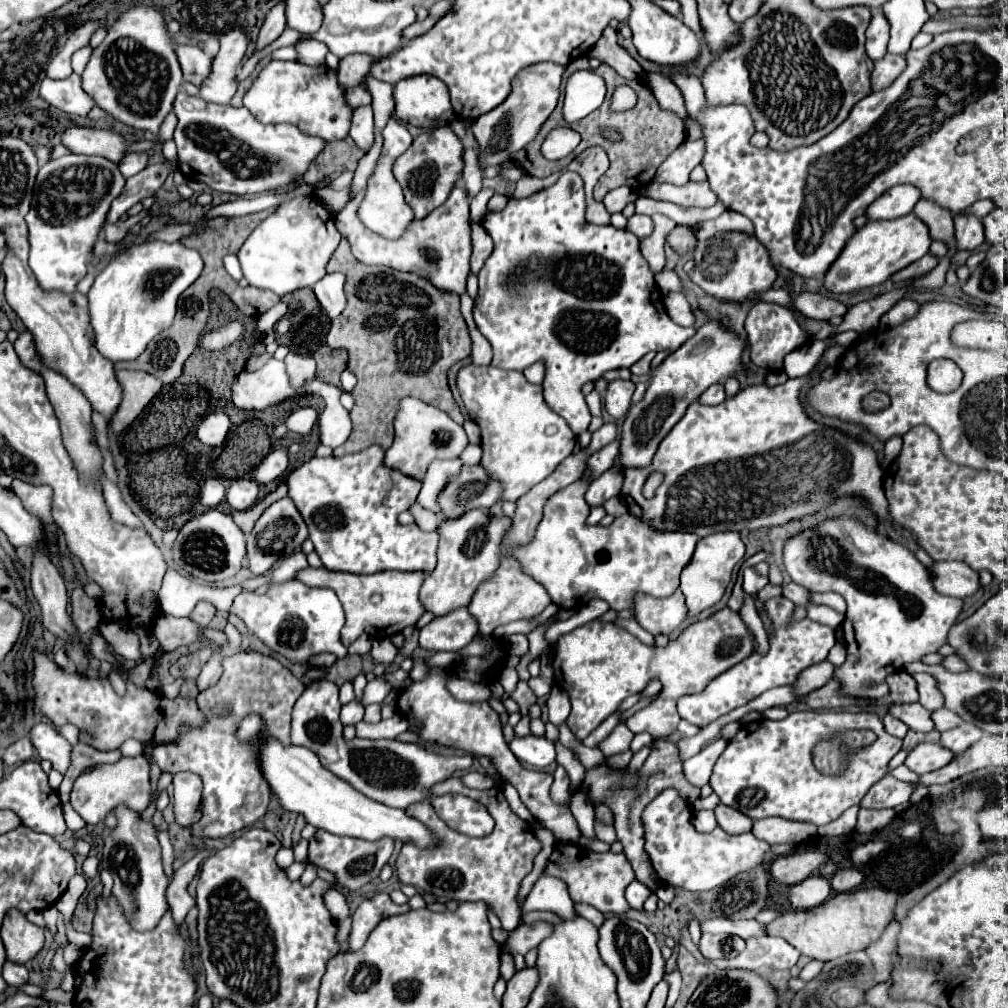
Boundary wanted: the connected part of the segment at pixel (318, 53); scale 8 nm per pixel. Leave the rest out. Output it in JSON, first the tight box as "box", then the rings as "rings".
{"box":[295,40,329,66],"rings":[[[303,40],[295,48],[297,48],[297,54],[299,54],[297,60],[307,64],[307,66],[323,66],[325,54],[329,52],[329,48],[323,42],[317,42],[317,40]]]}

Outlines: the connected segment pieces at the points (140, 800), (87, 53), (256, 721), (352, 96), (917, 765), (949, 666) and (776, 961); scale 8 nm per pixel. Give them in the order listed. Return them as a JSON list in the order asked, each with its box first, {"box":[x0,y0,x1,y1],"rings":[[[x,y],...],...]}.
[{"box":[71,756,151,824],"rings":[[[143,756],[121,758],[117,764],[99,764],[93,770],[81,774],[71,790],[71,806],[87,824],[99,824],[117,806],[143,812],[143,808],[149,804],[149,790],[151,786],[147,760]]]},{"box":[73,46,91,74],"rings":[[[85,46],[85,48],[77,50],[77,52],[73,54],[73,72],[81,74],[81,70],[87,66],[85,62],[87,62],[89,58],[91,58],[91,46]]]},{"box":[237,714,263,740],"rings":[[[249,714],[245,720],[241,720],[241,726],[239,726],[239,732],[237,736],[241,740],[253,740],[261,734],[263,730],[263,724],[261,724],[261,718],[257,714]]]},{"box":[347,86,371,108],"rings":[[[355,86],[351,90],[347,90],[347,104],[353,106],[353,108],[359,108],[363,104],[371,104],[371,94],[365,86]]]},{"box":[905,742,955,774],"rings":[[[925,742],[925,744],[915,746],[909,752],[909,756],[905,760],[905,766],[909,766],[917,774],[927,774],[927,772],[933,772],[933,770],[939,770],[939,768],[947,766],[953,758],[955,758],[955,752],[947,750],[945,746]]]},{"box":[941,656,967,672],"rings":[[[945,656],[941,666],[945,670],[949,670],[949,672],[963,672],[963,670],[967,670],[967,664],[963,660],[959,660],[959,656]]]},{"box":[729,936,799,970],"rings":[[[753,936],[745,940],[745,950],[735,958],[729,960],[729,968],[739,970],[787,970],[793,968],[799,960],[799,950],[795,950],[789,942],[783,938],[771,938],[771,936]]]}]

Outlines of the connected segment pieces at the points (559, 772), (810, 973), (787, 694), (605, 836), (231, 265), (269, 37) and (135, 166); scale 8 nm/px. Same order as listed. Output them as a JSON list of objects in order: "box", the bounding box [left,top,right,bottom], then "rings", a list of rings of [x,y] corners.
[{"box":[551,766,571,806],"rings":[[[557,766],[555,774],[553,774],[553,786],[551,786],[551,800],[555,804],[561,804],[561,806],[569,806],[569,800],[571,800],[571,792],[569,792],[569,776],[565,772],[563,766]]]},{"box":[799,960,823,981],"rings":[[[812,960],[802,969],[799,974],[799,978],[804,981],[809,981],[815,978],[815,976],[817,976],[817,974],[821,972],[822,966],[823,962],[818,960]]]},{"box":[741,686,795,716],"rings":[[[779,686],[775,690],[767,690],[765,694],[761,694],[759,698],[755,698],[751,704],[747,706],[741,706],[741,712],[743,716],[751,710],[767,710],[767,708],[773,708],[773,706],[787,706],[795,702],[795,694],[791,690],[791,686]]]},{"box":[595,820,617,844],"rings":[[[595,820],[595,834],[597,834],[599,840],[603,840],[603,842],[607,842],[607,844],[613,844],[613,842],[617,840],[613,826],[601,824],[601,822],[597,822],[597,820]]]},{"box":[223,254,243,281],"rings":[[[229,254],[223,258],[224,266],[228,274],[236,281],[243,278],[243,273],[236,254]]]},{"box":[255,2,287,50],"rings":[[[279,2],[267,14],[267,20],[265,20],[265,24],[259,30],[259,36],[257,36],[257,42],[255,42],[255,50],[263,50],[265,46],[269,46],[275,38],[281,36],[285,26],[287,26],[287,22],[285,22],[285,14],[283,14],[283,2]]]},{"box":[119,152,149,178],"rings":[[[131,152],[131,154],[121,162],[121,166],[119,166],[121,174],[123,174],[125,178],[129,178],[129,176],[141,172],[141,170],[147,166],[147,158],[149,158],[147,152]]]}]

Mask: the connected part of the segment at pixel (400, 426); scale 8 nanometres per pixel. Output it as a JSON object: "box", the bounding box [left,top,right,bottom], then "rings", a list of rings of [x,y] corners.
{"box":[383,398,467,476],"rings":[[[403,398],[401,402],[401,410],[395,418],[395,442],[393,446],[385,452],[383,464],[399,470],[403,474],[409,476],[425,476],[425,470],[429,466],[431,460],[435,458],[459,458],[459,454],[465,450],[467,442],[467,434],[463,430],[461,424],[453,422],[443,410],[419,402],[415,398]]]}

